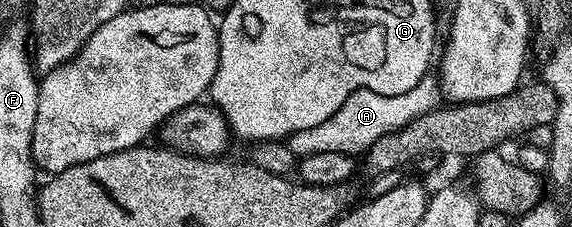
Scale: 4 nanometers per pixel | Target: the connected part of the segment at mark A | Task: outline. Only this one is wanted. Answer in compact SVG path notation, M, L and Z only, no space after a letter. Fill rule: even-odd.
M435 76L423 77L417 88L409 88L409 92L401 92L401 96L381 96L381 92L360 88L347 97L345 104L341 104L341 108L337 108L337 112L333 112L329 120L317 124L315 128L295 130L285 144L296 156L319 152L359 156L380 140L381 136L405 128L411 121L438 107L441 102L439 98L441 99L441 83Z

